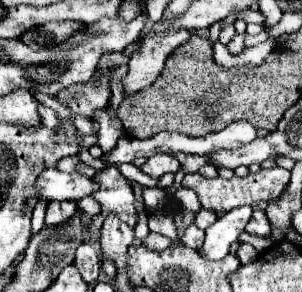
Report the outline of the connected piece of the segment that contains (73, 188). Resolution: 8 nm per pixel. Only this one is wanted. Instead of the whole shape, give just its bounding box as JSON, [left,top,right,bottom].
[36,168,98,202]

